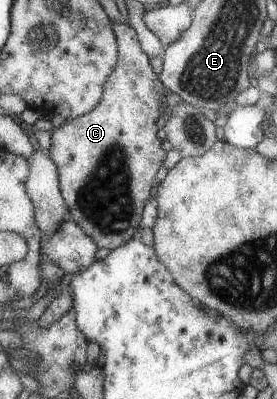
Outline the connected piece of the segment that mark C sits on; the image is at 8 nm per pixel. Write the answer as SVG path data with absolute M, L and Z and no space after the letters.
M113 21L111 25L113 26L113 34L117 43L117 58L115 66L112 68L112 73L108 74L108 77L104 82L100 101L82 115L76 116L75 118L65 118L59 127L56 127L51 131L50 146L45 150L47 156L54 162L54 165L56 165L59 190L62 199L67 205L69 218L72 219L76 225L80 226L80 229L94 241L98 248L106 247L106 250L113 250L127 239L132 238L135 234L141 220L140 214L142 213L145 203L150 198L150 189L152 189L153 184L159 177L161 163L165 156L165 152L160 146L161 141L156 137L157 128L155 126L156 119L161 115L160 105L163 104L162 98L165 96L165 94L162 93L163 83L150 67L150 63L148 62L149 57L142 51L134 28L128 24L119 23L117 21Z

